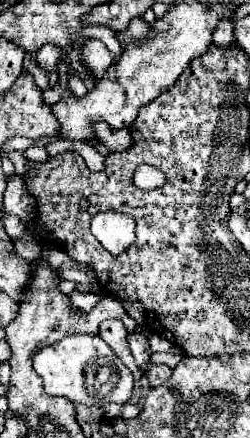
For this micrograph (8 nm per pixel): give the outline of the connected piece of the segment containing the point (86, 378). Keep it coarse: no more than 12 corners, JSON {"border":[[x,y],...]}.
{"border":[[99,335],[43,347],[47,395],[103,407],[133,395],[133,373]]}

